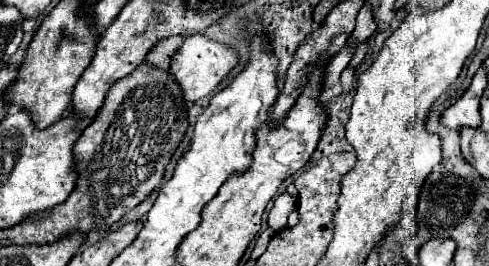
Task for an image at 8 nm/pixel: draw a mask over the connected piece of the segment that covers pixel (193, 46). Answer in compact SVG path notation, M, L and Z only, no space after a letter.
M192 35L184 39L184 45L180 47L180 51L172 57L172 65L170 65L170 75L180 83L184 97L188 101L198 101L206 95L210 95L222 79L226 79L226 75L238 65L240 57L238 53L218 41L210 41L204 35Z

